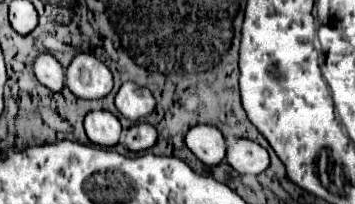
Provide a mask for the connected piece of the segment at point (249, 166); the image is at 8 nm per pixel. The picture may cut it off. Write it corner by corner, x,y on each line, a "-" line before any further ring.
236,139
228,147
226,161
242,175
246,175
246,173
260,175
270,165
268,151
264,147
260,147
256,141
248,141
248,139

